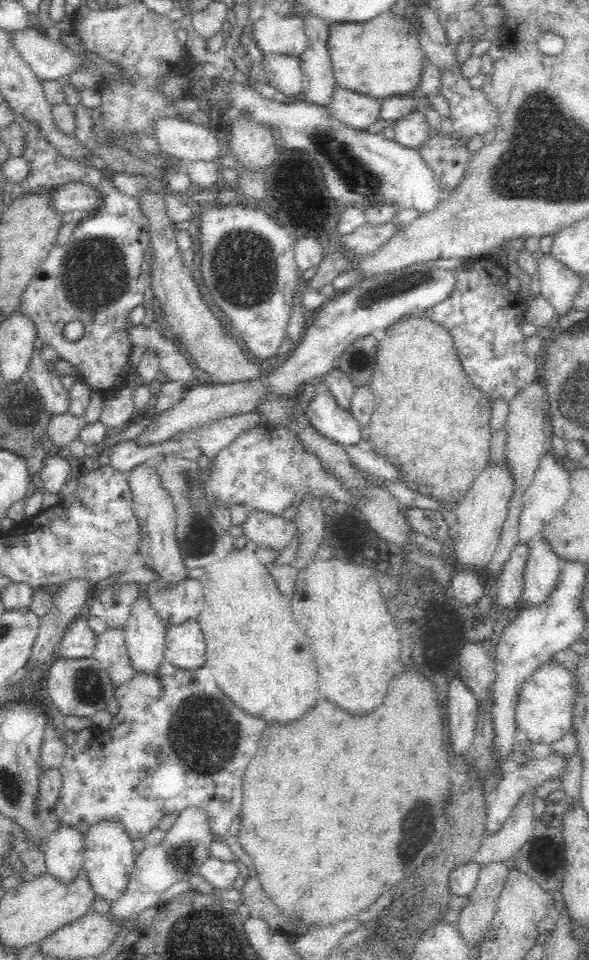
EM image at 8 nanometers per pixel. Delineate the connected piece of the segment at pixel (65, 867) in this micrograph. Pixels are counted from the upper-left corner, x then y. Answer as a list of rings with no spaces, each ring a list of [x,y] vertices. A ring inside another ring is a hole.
[[[60,823],[44,839],[47,871],[62,880],[70,880],[83,868],[84,833],[74,824]]]

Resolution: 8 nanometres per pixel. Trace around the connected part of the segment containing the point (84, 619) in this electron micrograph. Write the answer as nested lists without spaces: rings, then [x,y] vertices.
[[[81,614],[68,625],[64,639],[56,649],[56,656],[84,659],[94,656],[99,634],[91,627],[89,617]]]

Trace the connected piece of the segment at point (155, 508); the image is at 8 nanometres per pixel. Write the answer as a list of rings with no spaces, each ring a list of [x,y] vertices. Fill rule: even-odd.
[[[151,463],[134,467],[127,474],[127,479],[130,495],[132,495],[133,518],[136,519],[136,531],[138,531],[138,536],[136,536],[137,557],[144,564],[144,567],[152,571],[156,582],[160,583],[160,587],[171,589],[186,580],[189,571],[175,537],[172,501],[166,495],[166,491],[162,491],[160,479],[158,479]]]

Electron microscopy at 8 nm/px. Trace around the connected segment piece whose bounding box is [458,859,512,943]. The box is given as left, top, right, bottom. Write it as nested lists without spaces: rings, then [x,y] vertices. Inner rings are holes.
[[[507,859],[492,860],[479,865],[476,884],[466,896],[468,903],[460,910],[458,920],[468,943],[479,935],[485,935],[492,922],[501,890],[506,884],[511,864],[511,860]]]

